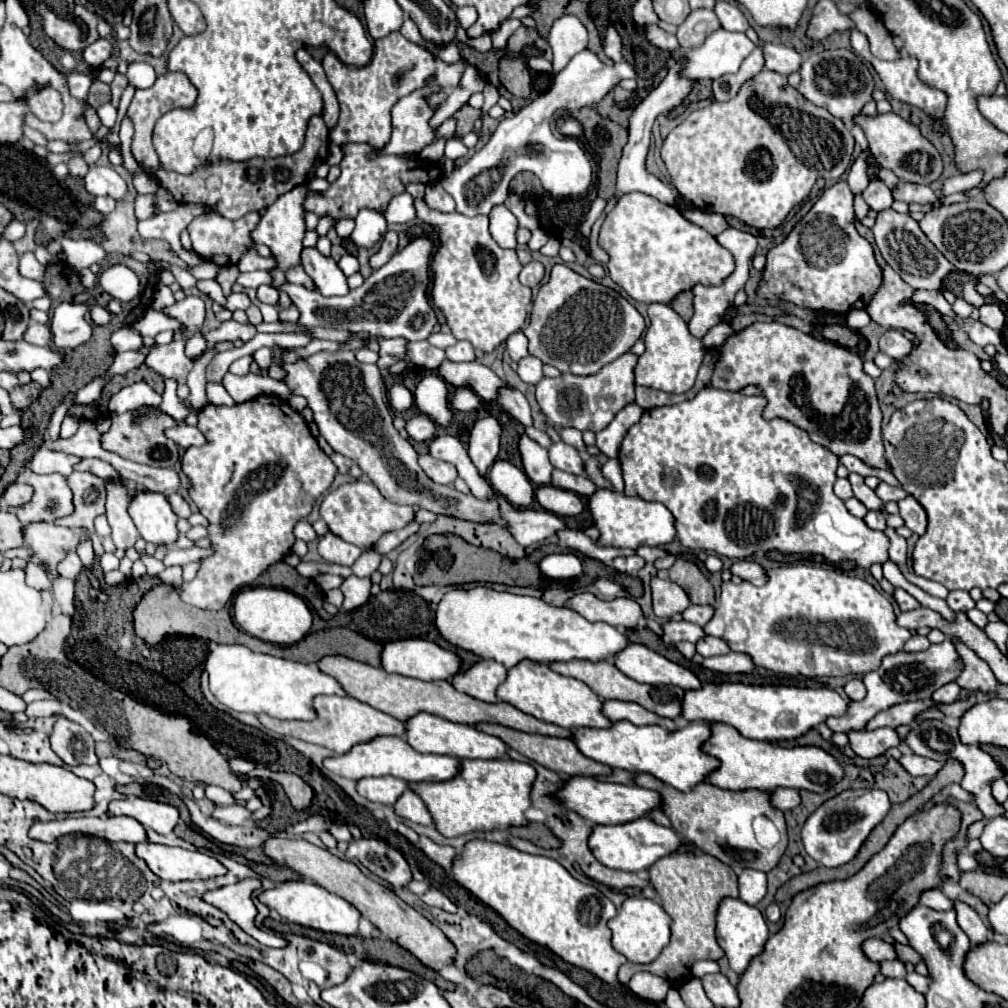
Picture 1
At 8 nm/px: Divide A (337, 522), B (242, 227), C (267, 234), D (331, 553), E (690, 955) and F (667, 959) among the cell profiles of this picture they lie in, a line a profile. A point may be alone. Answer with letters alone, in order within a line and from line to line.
A
B
C
D
E F

